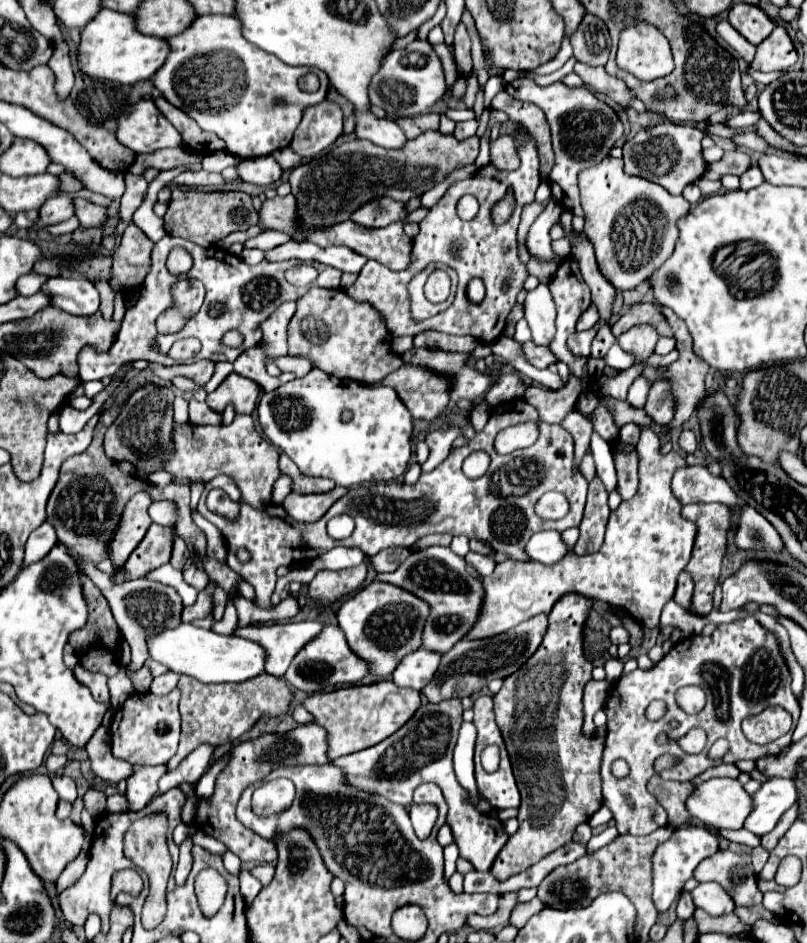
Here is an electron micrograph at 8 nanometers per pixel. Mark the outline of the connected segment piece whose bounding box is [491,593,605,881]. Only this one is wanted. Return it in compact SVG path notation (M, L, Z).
M575 593L561 597L555 603L553 611L549 613L549 625L537 653L521 669L517 669L517 673L507 677L501 691L493 697L495 721L499 725L499 731L503 733L513 765L513 775L521 793L521 805L517 813L519 829L507 841L505 849L501 849L499 857L495 859L495 865L491 867L491 873L499 881L505 881L507 877L529 869L545 855L569 843L573 839L575 827L583 821L589 821L589 817L601 807L599 765L605 749L605 739L585 737L581 731L583 729L581 697L583 697L583 687L587 685L587 681L591 681L591 671L593 671L593 665L583 655L583 627L591 603L593 603L591 599Z

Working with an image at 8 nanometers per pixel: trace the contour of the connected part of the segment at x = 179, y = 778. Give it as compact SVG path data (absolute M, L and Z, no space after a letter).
M201 745L197 747L177 769L165 773L165 777L161 777L159 781L159 789L161 793L167 793L173 787L179 787L183 783L191 783L195 785L199 781L199 777L205 773L209 761L213 755L213 747L211 745Z

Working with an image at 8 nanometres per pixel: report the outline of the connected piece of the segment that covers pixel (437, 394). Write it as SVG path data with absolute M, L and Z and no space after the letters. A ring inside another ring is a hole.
M403 365L377 385L389 385L395 389L413 419L433 421L445 411L449 403L449 381L437 377L425 367Z

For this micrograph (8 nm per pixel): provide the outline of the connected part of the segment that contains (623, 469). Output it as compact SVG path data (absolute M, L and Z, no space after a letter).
M629 453L629 455L619 455L617 457L617 489L623 497L623 501L631 499L637 493L637 453Z

